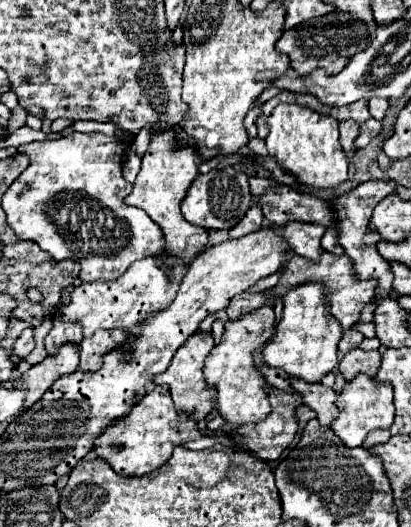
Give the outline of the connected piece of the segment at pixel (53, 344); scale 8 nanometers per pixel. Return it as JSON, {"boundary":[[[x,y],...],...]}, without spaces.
{"boundary":[[[54,316],[54,328],[50,330],[50,334],[46,336],[46,352],[48,356],[54,356],[54,352],[58,352],[58,348],[62,344],[80,344],[84,340],[82,336],[82,328],[78,324],[72,322],[62,322],[60,316]]]}

